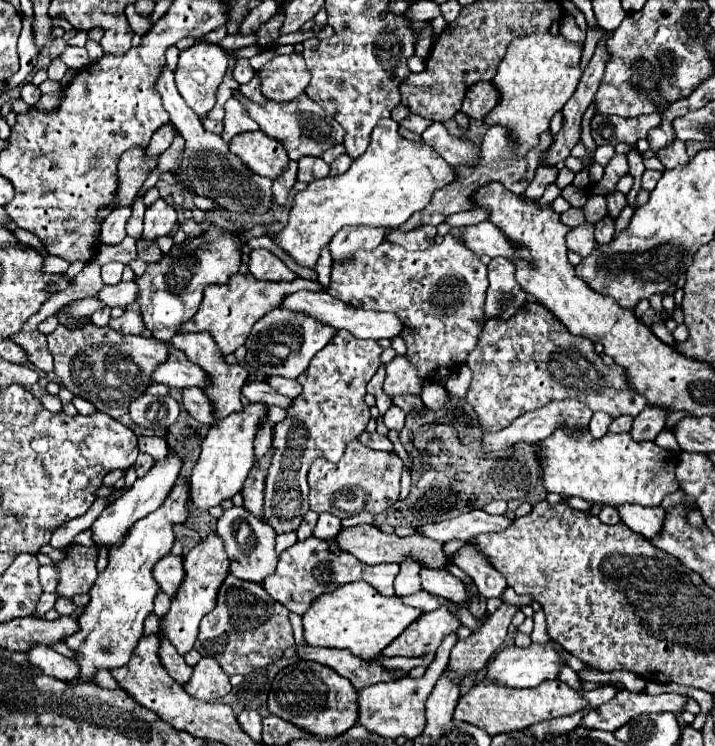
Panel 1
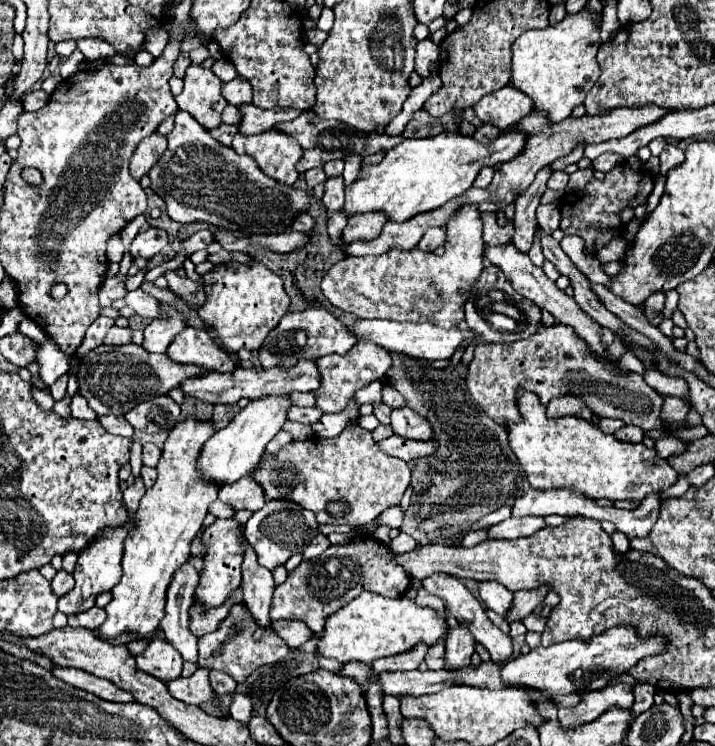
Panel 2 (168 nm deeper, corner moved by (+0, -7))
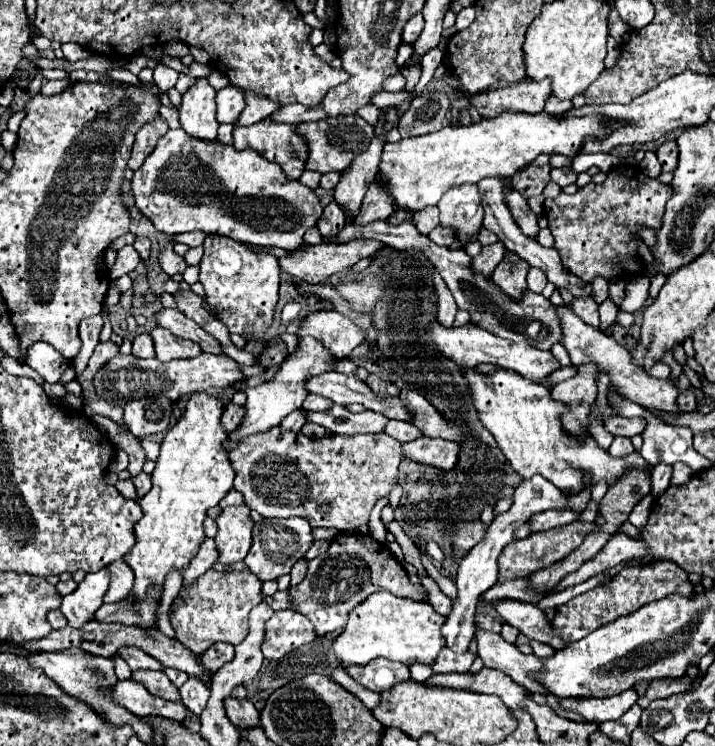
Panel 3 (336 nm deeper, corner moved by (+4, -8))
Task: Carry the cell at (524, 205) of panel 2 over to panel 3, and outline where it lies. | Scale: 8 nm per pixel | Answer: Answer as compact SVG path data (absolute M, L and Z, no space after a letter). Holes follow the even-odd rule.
M507 253L505 259L493 271L493 281L511 299L517 299L519 301L523 297L523 293L527 291L527 281L525 281L527 271L529 271L529 265L525 261L517 259L513 253Z

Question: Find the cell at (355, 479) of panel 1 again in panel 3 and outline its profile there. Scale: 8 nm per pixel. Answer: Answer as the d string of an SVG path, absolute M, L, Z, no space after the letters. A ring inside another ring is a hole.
M279 425L239 439L229 453L231 465L237 473L235 489L241 491L245 503L263 517L303 517L312 528L337 528L353 531L369 521L369 513L379 497L387 497L397 483L397 469L401 461L401 443L385 433L371 435L329 435L311 439L301 431L283 431Z

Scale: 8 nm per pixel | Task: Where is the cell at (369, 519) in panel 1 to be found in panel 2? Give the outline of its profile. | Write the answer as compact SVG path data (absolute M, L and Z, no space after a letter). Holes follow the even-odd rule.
M395 504L395 506L385 508L385 510L377 516L377 520L375 520L377 526L387 524L389 528L399 528L401 522L403 522L403 510L401 510L401 504Z

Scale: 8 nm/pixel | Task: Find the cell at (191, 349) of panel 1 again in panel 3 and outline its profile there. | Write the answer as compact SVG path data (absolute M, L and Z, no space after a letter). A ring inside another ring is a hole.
M153 327L149 331L149 337L155 345L155 357L159 361L171 361L171 359L189 359L201 355L201 347L193 341L185 341L181 337L175 337L171 331L165 331L163 327Z

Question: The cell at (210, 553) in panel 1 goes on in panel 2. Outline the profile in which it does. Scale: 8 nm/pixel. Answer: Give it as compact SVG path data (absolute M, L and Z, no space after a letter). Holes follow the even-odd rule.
M235 518L229 520L215 520L211 526L205 528L203 532L203 544L205 544L205 554L201 556L203 560L203 570L199 572L199 586L195 590L195 602L203 606L205 610L221 606L233 588L239 588L241 582L241 562L243 562L243 550L241 550L241 538L243 528L241 524L235 522Z

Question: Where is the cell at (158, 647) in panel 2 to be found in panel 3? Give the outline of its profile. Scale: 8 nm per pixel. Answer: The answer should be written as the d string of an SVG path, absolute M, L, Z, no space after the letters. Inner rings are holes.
M121 647L117 651L117 655L125 659L125 663L131 667L131 671L137 671L137 669L163 669L161 663L157 663L157 659L153 659L151 655L145 655L145 651L141 651L137 647Z

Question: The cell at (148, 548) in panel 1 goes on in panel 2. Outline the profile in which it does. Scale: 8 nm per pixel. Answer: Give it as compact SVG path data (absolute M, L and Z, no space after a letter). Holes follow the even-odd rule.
M187 418L177 424L169 434L161 460L157 464L157 480L143 496L139 510L135 512L139 528L129 534L123 550L123 576L117 586L113 586L113 600L105 606L107 620L97 628L105 638L117 638L121 634L135 634L139 638L159 628L165 608L165 592L177 570L189 558L191 540L197 536L207 508L217 500L219 486L215 482L203 480L197 470L197 454L201 446L213 436L211 422L199 422Z

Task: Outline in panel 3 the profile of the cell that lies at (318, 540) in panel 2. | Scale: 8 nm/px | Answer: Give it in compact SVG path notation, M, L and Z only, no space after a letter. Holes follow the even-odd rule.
M299 559L295 565L293 565L293 569L291 569L291 587L295 587L297 583L301 583L303 579L305 579L305 573L307 573L307 561L303 561L303 559Z

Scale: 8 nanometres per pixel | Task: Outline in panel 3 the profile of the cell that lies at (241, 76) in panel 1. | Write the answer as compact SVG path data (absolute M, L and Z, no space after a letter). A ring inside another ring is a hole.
M229 85L217 91L217 121L219 123L235 123L245 107L243 91Z

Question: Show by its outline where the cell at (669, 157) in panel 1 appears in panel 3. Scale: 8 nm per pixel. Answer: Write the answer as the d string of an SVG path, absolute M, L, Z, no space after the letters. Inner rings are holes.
M665 141L657 149L657 159L659 159L663 171L675 171L677 169L677 143L675 141Z

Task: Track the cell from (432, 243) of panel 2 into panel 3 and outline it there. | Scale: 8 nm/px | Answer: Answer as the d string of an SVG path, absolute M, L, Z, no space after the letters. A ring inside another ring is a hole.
M437 225L437 227L429 233L429 239L431 239L433 243L437 243L437 245L447 245L447 247L451 247L451 245L457 241L457 235L455 235L453 229Z

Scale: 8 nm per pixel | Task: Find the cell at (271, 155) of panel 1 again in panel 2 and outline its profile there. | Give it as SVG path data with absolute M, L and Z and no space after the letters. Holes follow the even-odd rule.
M267 130L257 136L237 134L233 138L233 150L237 154L249 154L263 174L281 184L291 186L299 178L295 162L301 158L301 146L287 134L277 130Z

